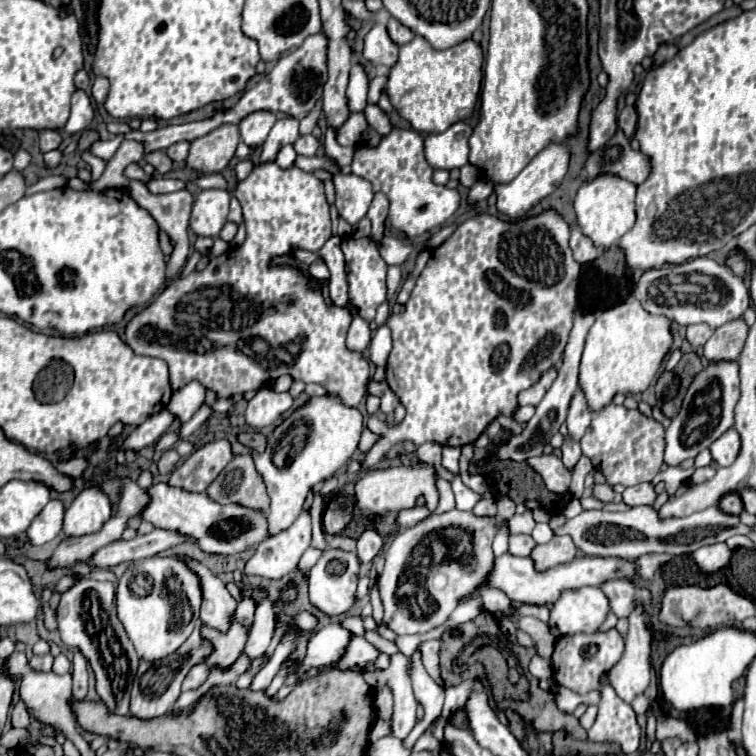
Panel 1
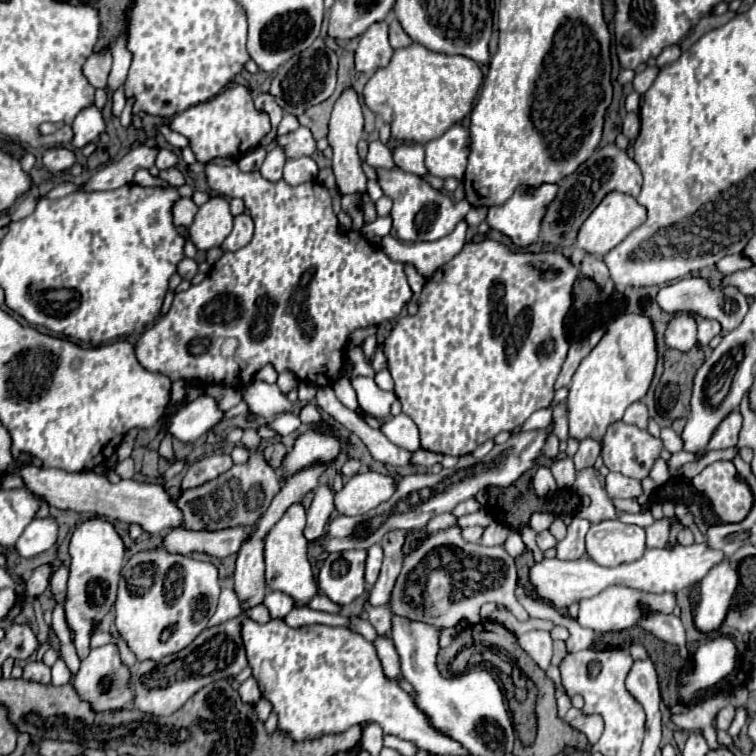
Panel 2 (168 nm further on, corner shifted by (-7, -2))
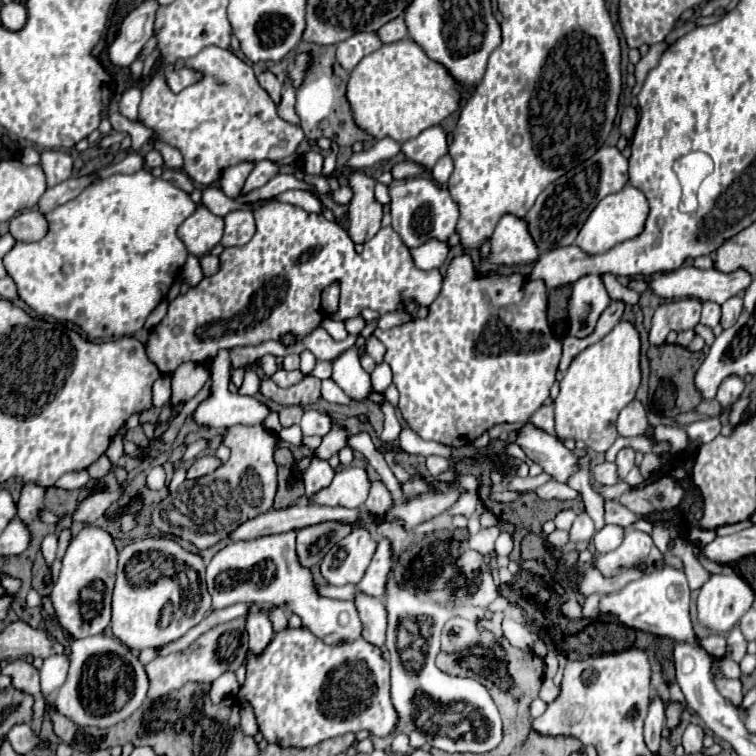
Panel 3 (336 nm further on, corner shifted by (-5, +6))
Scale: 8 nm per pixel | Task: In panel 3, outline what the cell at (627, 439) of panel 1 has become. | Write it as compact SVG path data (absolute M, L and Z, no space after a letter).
M620 449L616 455L616 465L618 465L618 475L620 479L624 479L628 475L628 471L634 467L634 457L636 451L634 449Z

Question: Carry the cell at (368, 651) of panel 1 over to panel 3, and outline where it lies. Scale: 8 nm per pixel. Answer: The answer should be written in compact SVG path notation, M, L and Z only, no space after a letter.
M286 627L274 633L262 653L248 651L246 681L238 693L240 701L250 703L258 727L268 743L282 747L312 747L324 739L344 735L348 731L370 731L374 737L386 737L396 731L398 713L390 701L390 665L382 659L382 651L362 637L352 643L328 645L306 627Z

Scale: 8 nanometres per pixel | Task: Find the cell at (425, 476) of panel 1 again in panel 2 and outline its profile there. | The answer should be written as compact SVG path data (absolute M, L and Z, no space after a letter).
M366 471L350 477L340 491L334 493L334 507L340 515L362 515L394 493L394 481L388 475Z

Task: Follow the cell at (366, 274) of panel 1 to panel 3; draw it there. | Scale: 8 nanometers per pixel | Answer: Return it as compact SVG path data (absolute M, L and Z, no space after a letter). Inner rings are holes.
M270 199L254 209L254 219L256 235L242 247L226 247L220 253L218 273L204 277L184 295L180 293L170 303L166 317L150 331L146 341L146 355L160 369L160 373L170 375L172 371L176 371L178 365L186 361L204 365L212 361L220 349L230 351L234 347L280 341L288 333L292 333L296 343L300 343L306 335L316 331L326 317L334 321L344 321L358 317L364 309L374 309L380 315L386 315L390 311L398 311L408 299L414 299L416 305L428 307L440 293L440 271L416 269L408 247L404 247L400 235L392 227L382 227L374 239L366 241L364 251L358 253L348 231L344 231L338 223L328 221L322 213L306 213L302 207ZM336 281L340 283L338 311L326 313L322 309L322 291ZM176 327L180 329L178 335L174 333Z

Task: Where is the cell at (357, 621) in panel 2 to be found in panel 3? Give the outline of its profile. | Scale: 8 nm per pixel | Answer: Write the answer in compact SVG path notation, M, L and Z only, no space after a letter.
M296 531L258 537L252 541L236 541L220 549L208 563L208 591L212 593L212 609L232 603L276 603L288 613L296 613L302 625L328 643L352 641L360 637L360 617L354 601L326 599L318 595L312 571L306 569L296 553Z

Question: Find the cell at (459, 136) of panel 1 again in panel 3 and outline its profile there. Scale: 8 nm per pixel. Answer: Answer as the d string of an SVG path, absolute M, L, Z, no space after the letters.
M434 125L434 127L428 127L426 131L422 131L418 137L414 139L408 139L404 145L402 145L402 153L432 169L434 163L448 153L448 131L442 127L442 125Z

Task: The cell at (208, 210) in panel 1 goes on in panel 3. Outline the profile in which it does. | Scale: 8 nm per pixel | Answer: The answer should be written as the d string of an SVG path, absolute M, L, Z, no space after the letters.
M200 205L178 227L178 237L184 241L186 249L198 257L210 253L210 249L220 243L222 233L224 233L224 219L210 213L204 205Z

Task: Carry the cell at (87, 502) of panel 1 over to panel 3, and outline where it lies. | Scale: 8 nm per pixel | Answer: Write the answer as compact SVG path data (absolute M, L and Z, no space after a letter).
M86 525L72 537L66 555L62 559L62 571L58 583L52 587L52 603L60 623L74 637L90 637L102 633L110 625L110 601L116 579L118 551L112 535L96 525Z

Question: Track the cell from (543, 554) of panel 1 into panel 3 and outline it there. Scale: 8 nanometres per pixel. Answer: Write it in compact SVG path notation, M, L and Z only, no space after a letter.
M580 513L570 529L570 541L578 543L578 541L590 541L592 533L594 533L594 521L588 517L588 513Z

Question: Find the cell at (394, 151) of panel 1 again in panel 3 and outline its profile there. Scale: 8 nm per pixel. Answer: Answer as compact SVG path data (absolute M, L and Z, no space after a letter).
M414 177L414 179L394 179L388 185L388 191L390 191L390 197L392 197L392 201L390 201L390 207L392 207L392 229L402 237L406 247L416 247L416 245L420 245L420 243L424 243L428 239L446 241L454 233L460 209L458 209L458 203L452 201L448 189L438 187L432 179Z

